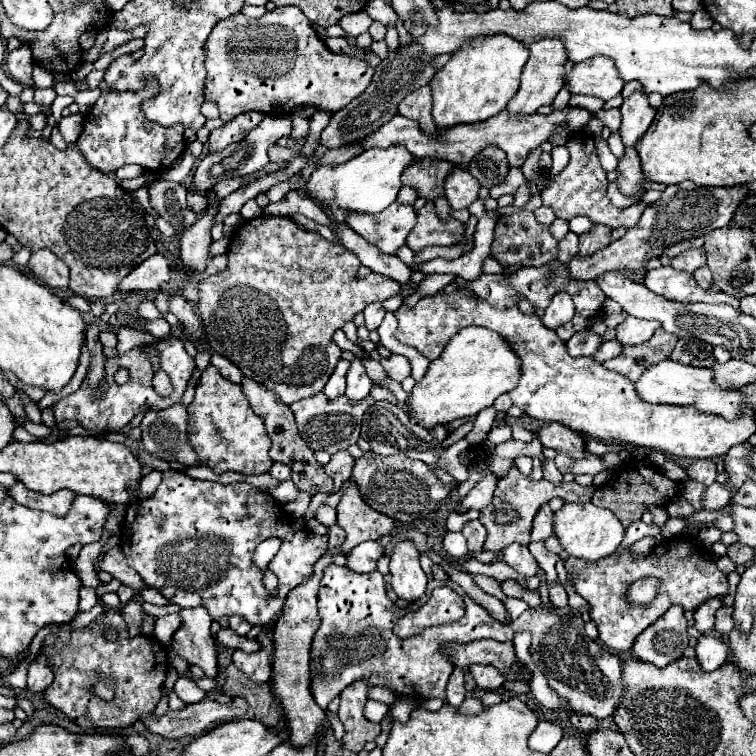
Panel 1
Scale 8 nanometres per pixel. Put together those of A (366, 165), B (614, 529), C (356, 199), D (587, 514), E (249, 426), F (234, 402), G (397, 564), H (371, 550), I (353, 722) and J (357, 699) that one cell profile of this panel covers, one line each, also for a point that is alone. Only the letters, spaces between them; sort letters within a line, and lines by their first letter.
A C
B D
E F
G
H
I J

